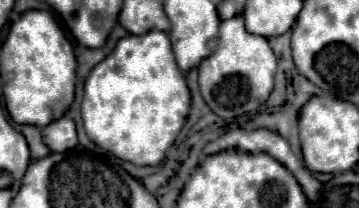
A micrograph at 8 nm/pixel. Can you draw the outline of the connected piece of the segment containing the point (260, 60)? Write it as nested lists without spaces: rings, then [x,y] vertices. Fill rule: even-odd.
[[[234,16],[220,24],[220,32],[212,48],[214,54],[200,64],[198,84],[204,102],[224,120],[254,112],[260,104],[266,102],[274,86],[276,56],[268,46],[268,40],[264,36],[248,34],[244,28],[244,18]]]

